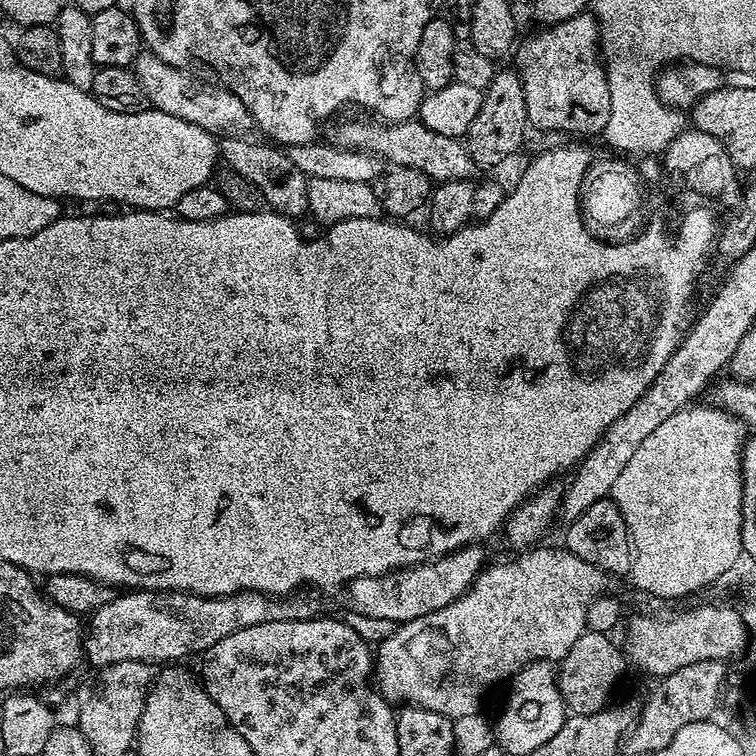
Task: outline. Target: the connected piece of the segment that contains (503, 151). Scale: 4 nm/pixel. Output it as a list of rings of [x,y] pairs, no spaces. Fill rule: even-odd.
[[[497,71],[488,88],[483,89],[482,110],[470,122],[467,132],[462,137],[462,143],[468,149],[470,158],[476,163],[477,169],[492,168],[503,160],[508,160],[524,144],[524,131],[530,128],[526,98],[522,90],[520,77],[515,71]]]

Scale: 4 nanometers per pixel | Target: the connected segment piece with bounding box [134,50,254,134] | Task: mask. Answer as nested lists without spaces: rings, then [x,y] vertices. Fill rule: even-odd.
[[[141,51],[134,61],[134,71],[144,91],[145,101],[157,112],[174,114],[174,118],[182,118],[182,122],[190,122],[213,134],[244,134],[247,133],[244,131],[248,127],[253,127],[252,116],[235,91],[227,92],[224,88],[203,88],[187,76],[189,74],[187,71],[162,62],[162,58],[158,58],[153,52]]]

